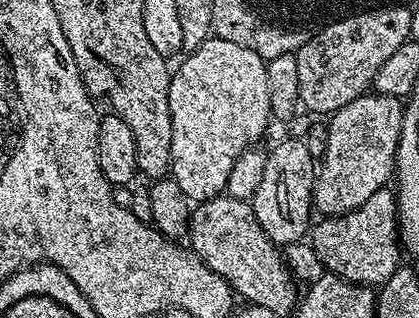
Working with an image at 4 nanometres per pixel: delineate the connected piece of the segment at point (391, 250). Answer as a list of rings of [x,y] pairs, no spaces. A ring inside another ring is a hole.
[[[384,187],[369,195],[361,207],[340,217],[323,217],[309,230],[311,246],[317,251],[317,259],[323,261],[328,273],[336,273],[342,280],[354,284],[378,287],[384,285],[401,264],[401,238],[399,235],[399,210],[397,197]]]

